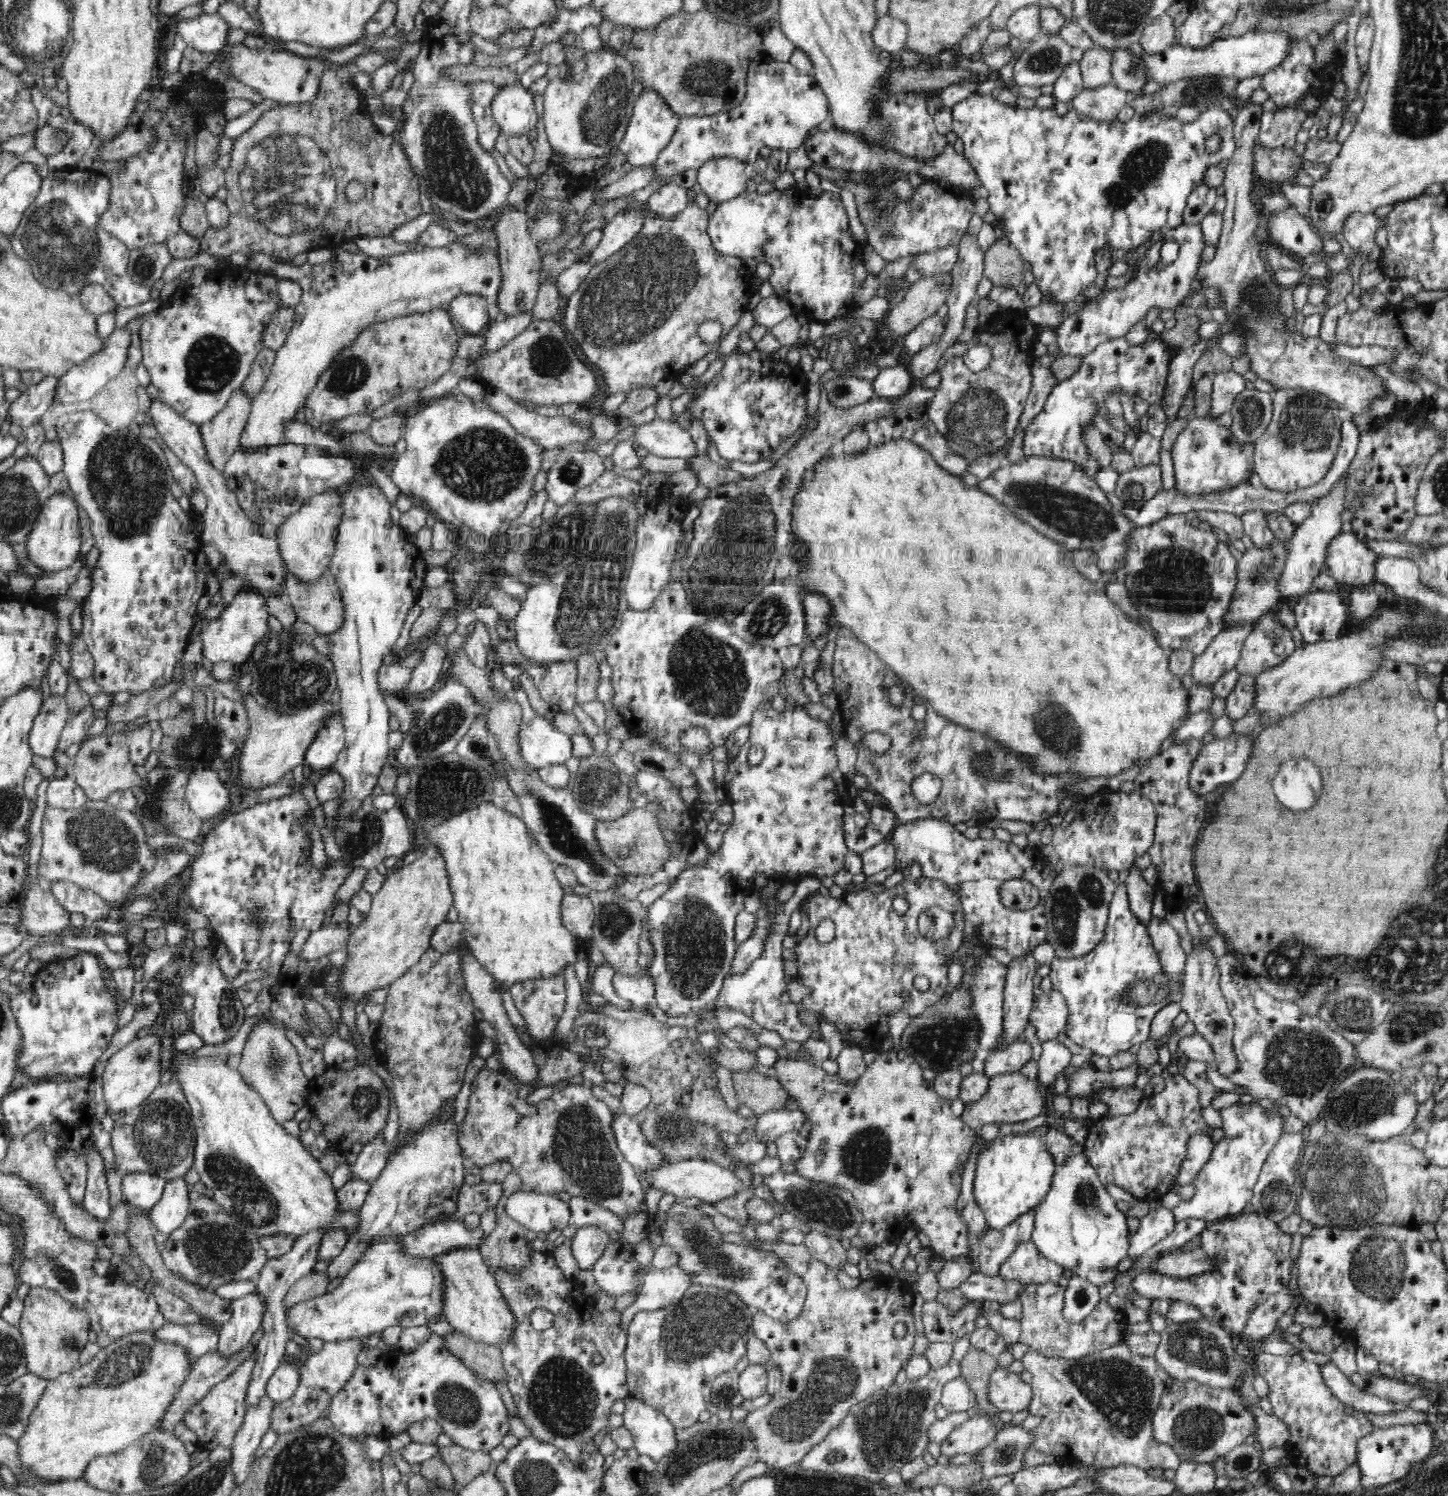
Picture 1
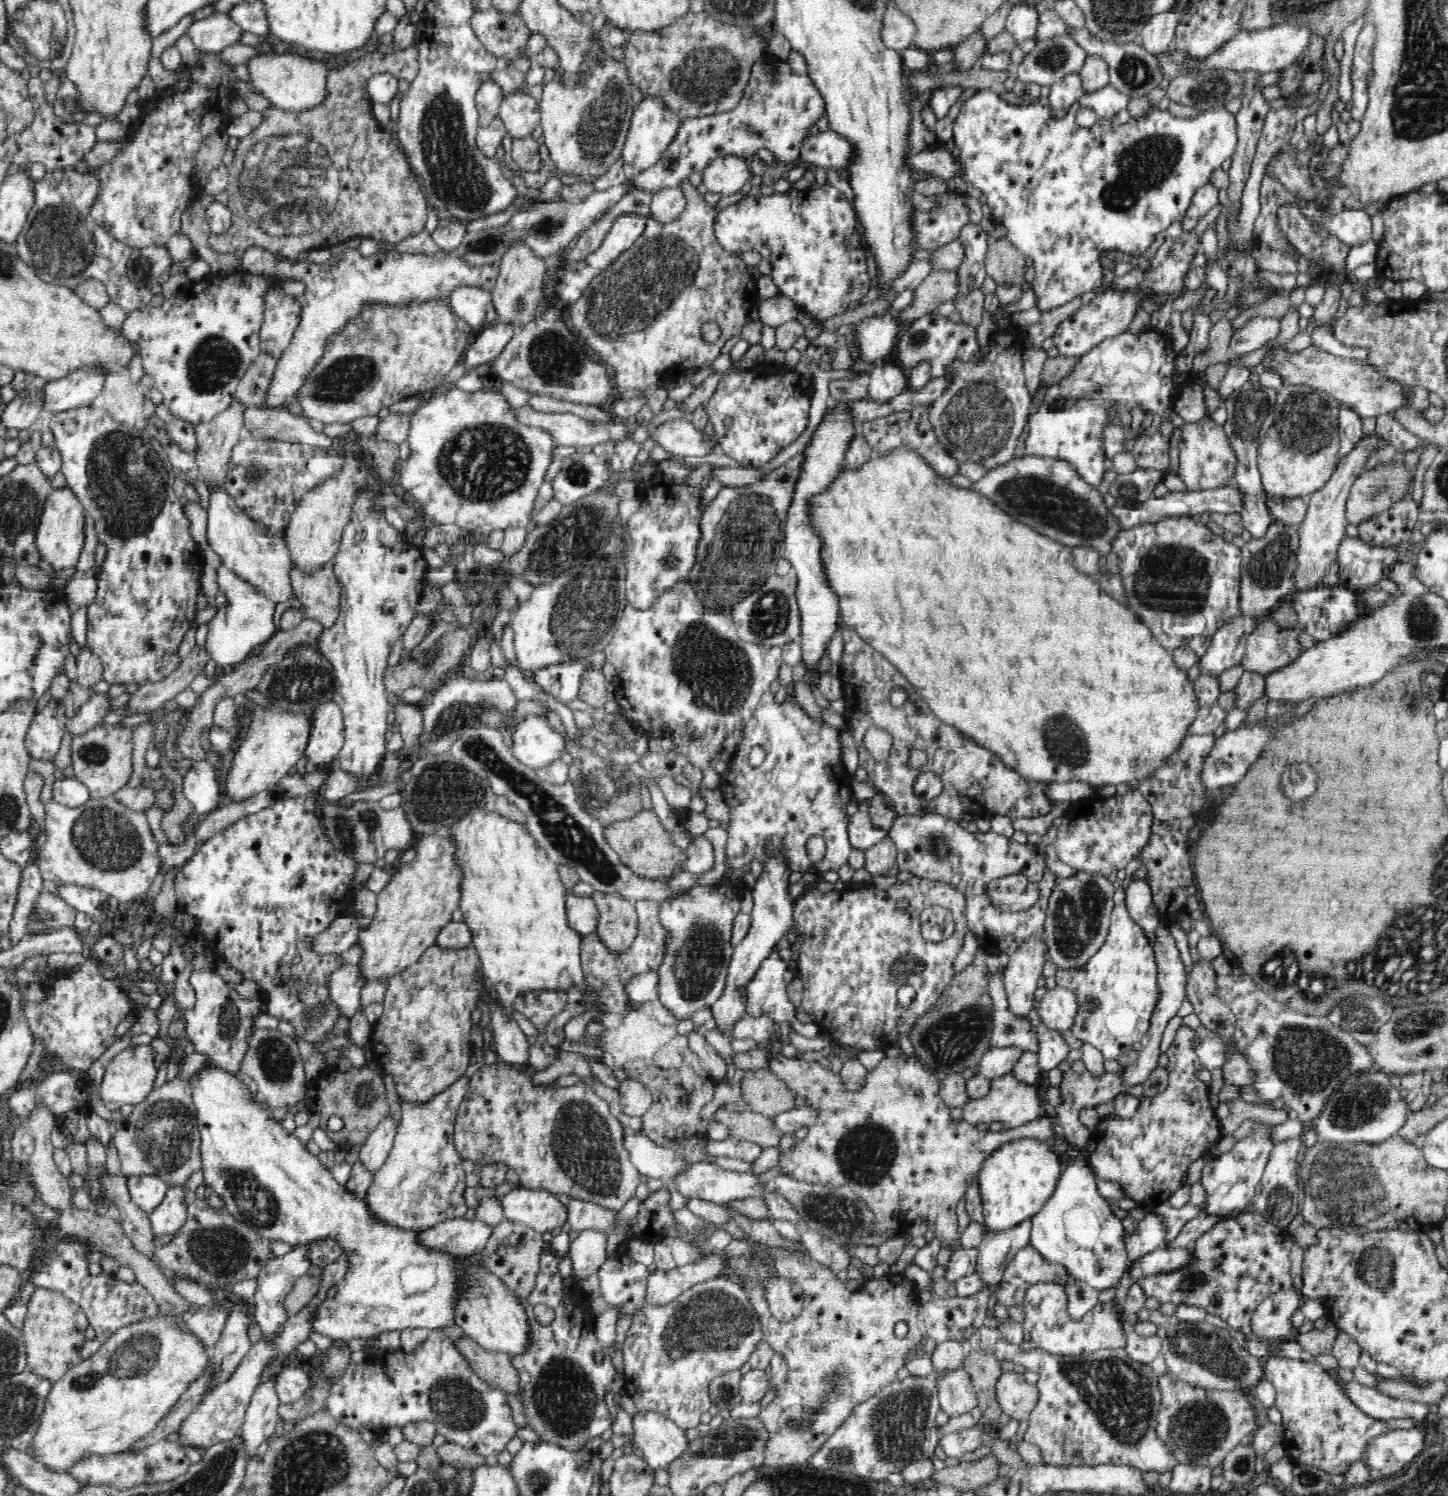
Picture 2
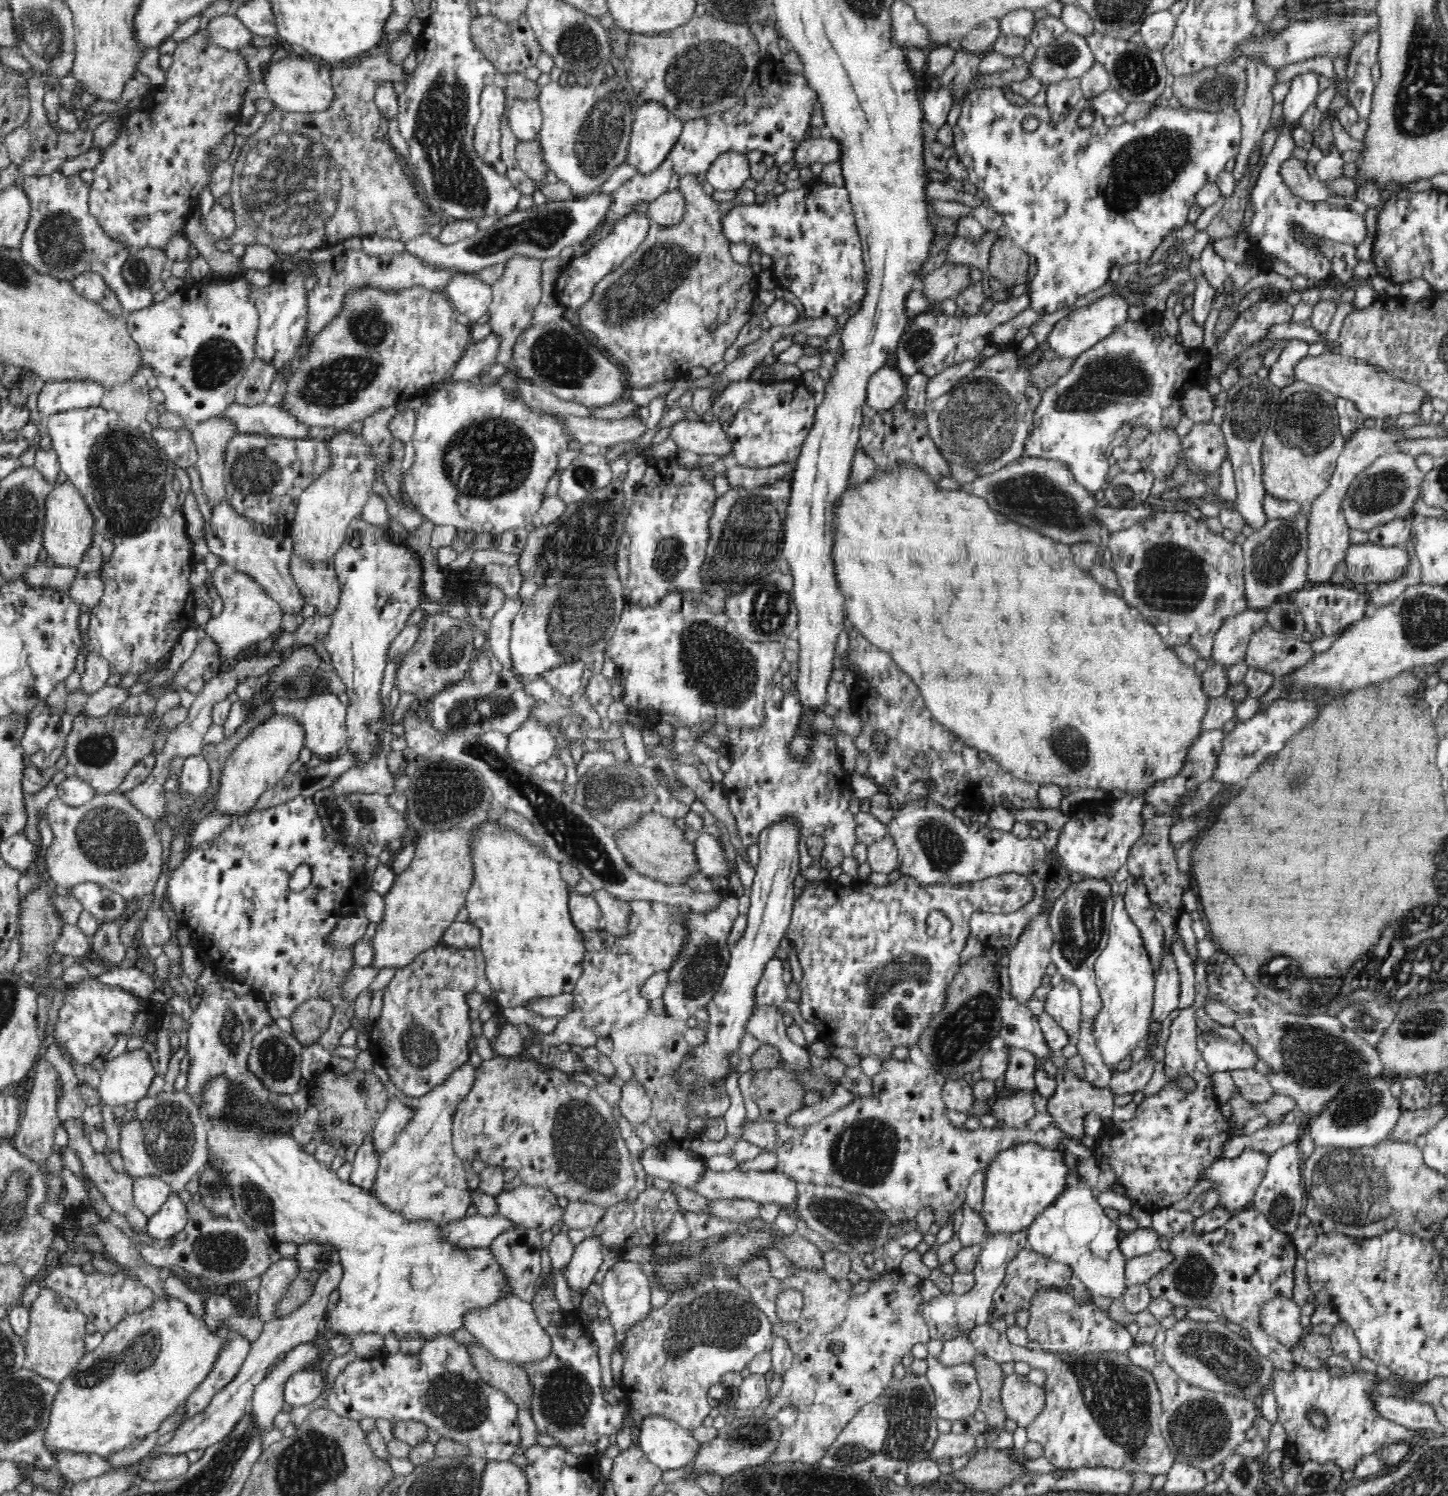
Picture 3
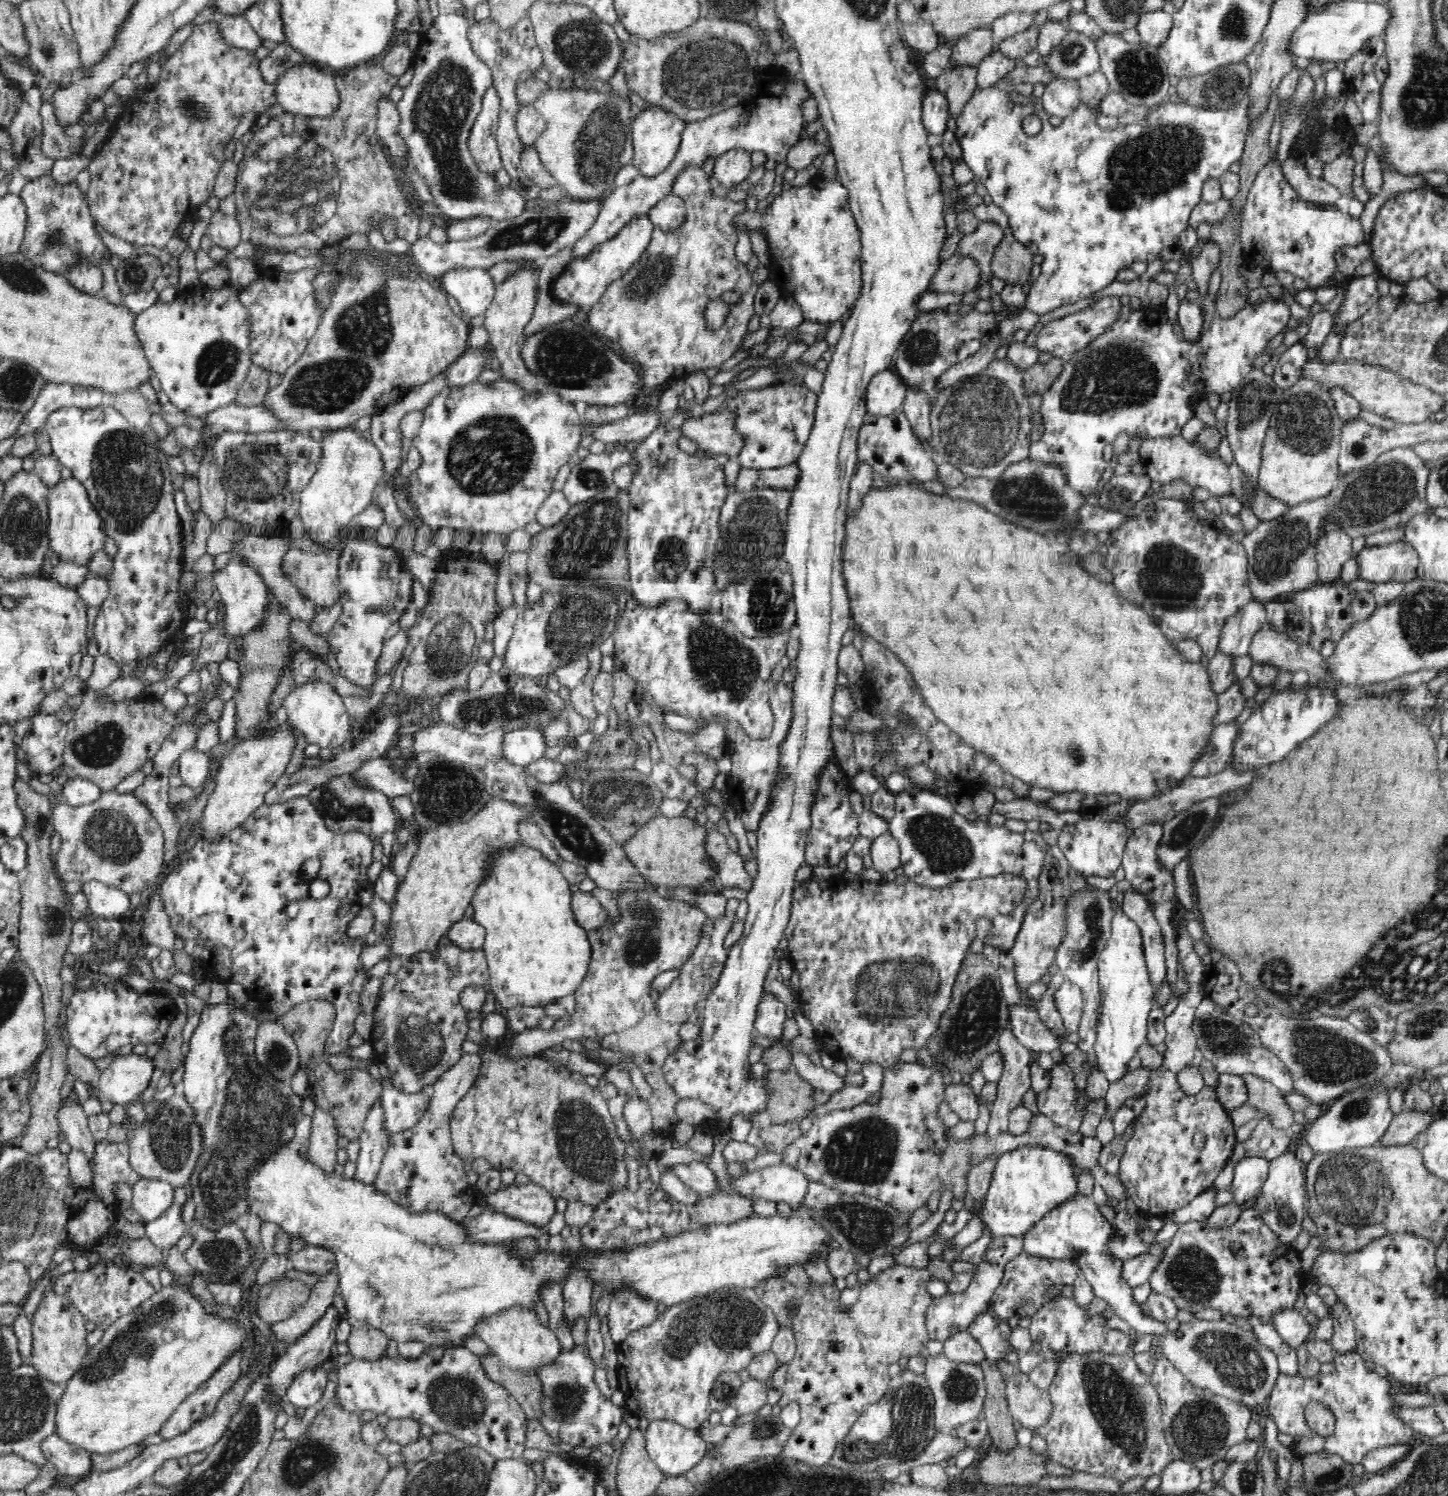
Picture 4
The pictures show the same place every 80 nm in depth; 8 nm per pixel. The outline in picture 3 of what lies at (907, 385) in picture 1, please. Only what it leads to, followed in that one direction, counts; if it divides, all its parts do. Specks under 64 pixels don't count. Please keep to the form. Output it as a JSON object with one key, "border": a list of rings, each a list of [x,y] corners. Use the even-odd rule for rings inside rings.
{"border":[[[885,367],[870,378],[865,407],[868,413],[890,413],[902,404],[905,396],[906,378],[898,369]]]}

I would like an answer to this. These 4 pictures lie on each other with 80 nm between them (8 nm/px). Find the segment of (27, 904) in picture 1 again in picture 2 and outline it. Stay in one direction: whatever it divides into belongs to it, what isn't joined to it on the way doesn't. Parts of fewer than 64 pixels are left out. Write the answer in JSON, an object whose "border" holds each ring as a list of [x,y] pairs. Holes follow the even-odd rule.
{"border":[[[42,890],[34,904],[34,910],[38,908],[39,918],[44,920],[53,928],[53,931],[60,928],[74,925],[77,912],[64,897],[52,895],[50,892]]]}

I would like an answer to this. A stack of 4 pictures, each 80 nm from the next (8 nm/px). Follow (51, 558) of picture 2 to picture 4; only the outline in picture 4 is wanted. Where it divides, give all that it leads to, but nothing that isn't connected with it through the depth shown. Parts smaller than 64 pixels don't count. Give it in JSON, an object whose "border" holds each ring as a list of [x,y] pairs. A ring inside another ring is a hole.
{"border":[[[74,475],[60,479],[54,488],[49,489],[48,505],[50,548],[60,560],[86,566],[98,552],[104,552],[109,537],[104,531],[104,519],[93,506],[88,489],[80,479]]]}

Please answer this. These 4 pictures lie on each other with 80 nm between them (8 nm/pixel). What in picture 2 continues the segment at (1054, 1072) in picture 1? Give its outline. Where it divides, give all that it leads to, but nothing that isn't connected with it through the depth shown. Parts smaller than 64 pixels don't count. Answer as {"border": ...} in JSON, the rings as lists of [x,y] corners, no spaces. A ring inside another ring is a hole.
{"border":[[[1040,1021],[1037,1027],[1038,1035],[1038,1066],[1041,1070],[1049,1072],[1056,1068],[1060,1062],[1066,1060],[1069,1052],[1068,1044],[1062,1036],[1062,1031],[1048,1027],[1044,1021]]]}

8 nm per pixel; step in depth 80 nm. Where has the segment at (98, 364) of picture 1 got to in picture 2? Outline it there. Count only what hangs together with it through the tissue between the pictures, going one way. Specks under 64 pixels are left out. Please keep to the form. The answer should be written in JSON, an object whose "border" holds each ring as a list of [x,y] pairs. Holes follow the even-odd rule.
{"border":[[[82,369],[68,377],[47,381],[43,387],[43,410],[53,414],[74,408],[89,407],[103,390],[106,377],[100,371]]]}

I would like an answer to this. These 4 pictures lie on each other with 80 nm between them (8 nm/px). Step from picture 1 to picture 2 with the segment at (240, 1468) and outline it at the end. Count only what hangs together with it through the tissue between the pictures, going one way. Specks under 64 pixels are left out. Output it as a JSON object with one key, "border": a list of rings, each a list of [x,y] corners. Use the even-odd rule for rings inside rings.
{"border":[[[272,1374],[268,1382],[258,1384],[247,1408],[241,1430],[251,1457],[256,1455],[258,1446],[274,1432],[274,1425],[278,1420],[278,1408],[282,1404],[277,1392],[278,1380],[278,1374]]]}

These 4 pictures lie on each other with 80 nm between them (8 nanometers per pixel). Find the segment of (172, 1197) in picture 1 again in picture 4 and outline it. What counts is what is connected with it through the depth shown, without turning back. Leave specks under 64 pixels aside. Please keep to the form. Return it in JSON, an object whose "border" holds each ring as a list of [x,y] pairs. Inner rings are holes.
{"border":[[[174,1203],[160,1218],[144,1223],[145,1236],[164,1256],[186,1236],[187,1227],[181,1219],[181,1208],[182,1206]]]}

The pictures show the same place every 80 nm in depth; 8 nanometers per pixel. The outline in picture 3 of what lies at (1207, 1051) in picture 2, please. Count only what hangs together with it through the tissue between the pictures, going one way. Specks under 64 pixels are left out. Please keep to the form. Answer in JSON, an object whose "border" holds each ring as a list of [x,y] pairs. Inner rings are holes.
{"border":[[[1204,1004],[1197,1010],[1197,1045],[1202,1053],[1202,1058],[1208,1063],[1209,1069],[1216,1072],[1236,1072],[1236,1070],[1255,1070],[1260,1074],[1268,1077],[1274,1074],[1274,1069],[1268,1061],[1262,1059],[1258,1055],[1256,1048],[1250,1044],[1250,1041],[1244,1039],[1244,1034],[1236,1030],[1234,1024],[1224,1025],[1214,1017],[1208,1015],[1209,1008],[1204,1007]]]}

